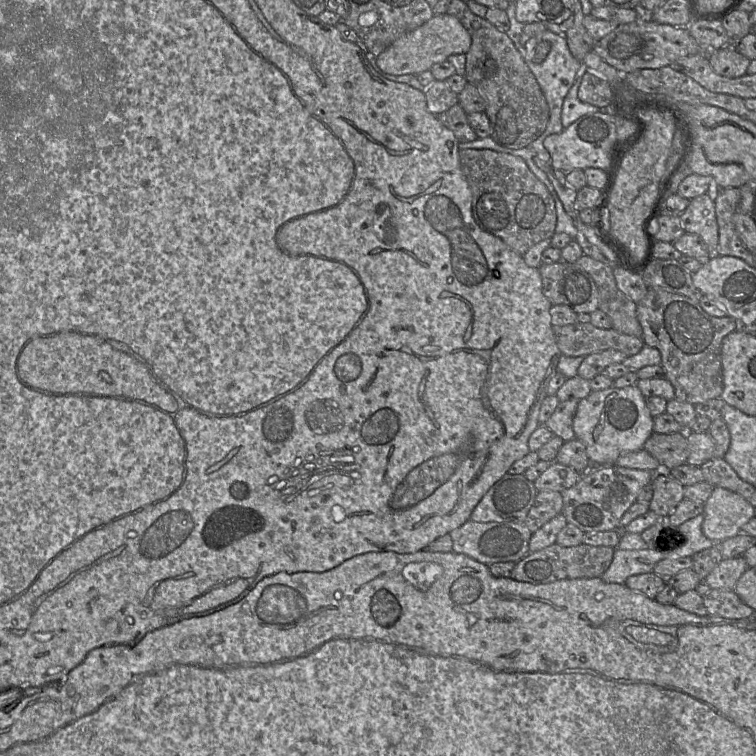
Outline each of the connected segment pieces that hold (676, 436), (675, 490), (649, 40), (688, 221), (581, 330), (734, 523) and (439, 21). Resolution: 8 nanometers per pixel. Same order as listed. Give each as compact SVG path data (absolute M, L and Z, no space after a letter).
M685 432L653 433L645 441L643 449L654 457L662 468L670 471L685 464L688 457Z
M655 476L651 481L653 497L649 503L649 511L660 518L667 517L684 499L683 488L670 476Z
M638 19L633 23L618 25L595 42L592 52L618 71L631 73L670 66L682 58L698 54L702 48L717 50L726 45L728 36L722 21L692 20L687 27L675 27L659 24L651 19Z
M708 194L691 199L679 218L686 233L698 235L705 242L709 259L721 256L717 253L719 231L715 203Z
M590 323L553 327L557 347L564 356L586 357L606 350L616 350L627 357L640 352L642 339L620 333L615 329L601 329Z
M714 487L704 502L702 533L714 543L734 537L755 516L754 509L740 495Z
M448 14L435 15L420 27L395 40L375 59L375 67L382 74L417 75L429 71L436 63L446 61L451 55L466 54L471 42L470 33L456 17Z

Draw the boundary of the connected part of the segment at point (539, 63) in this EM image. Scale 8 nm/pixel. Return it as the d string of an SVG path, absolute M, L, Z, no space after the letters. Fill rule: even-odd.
M511 2L509 7L506 9L510 27L506 34L512 40L515 47L524 57L528 64L531 72L535 76L549 107L549 121L543 134L529 145L537 154L537 156L544 163L551 163L551 158L548 151L544 148L543 142L546 137L560 133L564 130L561 122L562 105L566 95L573 86L576 78L583 76L588 69L583 63L577 60L570 52L567 41L564 35L558 35L547 29L542 35L541 39L535 39L536 46L532 50L527 50L520 42L521 34L525 24L517 21L515 17L515 5ZM543 42L543 44L541 43Z

